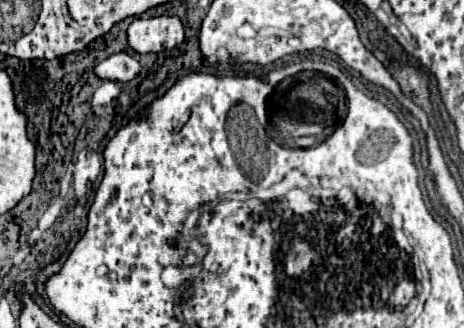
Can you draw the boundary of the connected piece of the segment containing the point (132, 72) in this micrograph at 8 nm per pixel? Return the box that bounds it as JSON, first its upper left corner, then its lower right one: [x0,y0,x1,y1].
[94,52,140,82]

